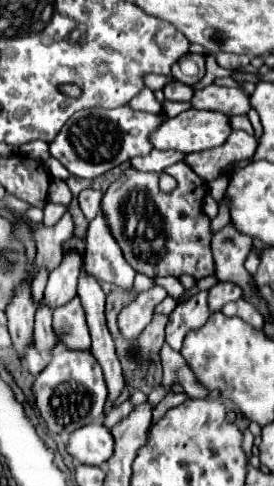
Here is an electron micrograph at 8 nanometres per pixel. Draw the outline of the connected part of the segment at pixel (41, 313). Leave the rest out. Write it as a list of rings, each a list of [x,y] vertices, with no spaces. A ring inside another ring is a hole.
[[[42,299],[36,303],[36,319],[34,319],[34,343],[40,353],[46,353],[54,345],[52,333],[52,309],[42,305]]]

